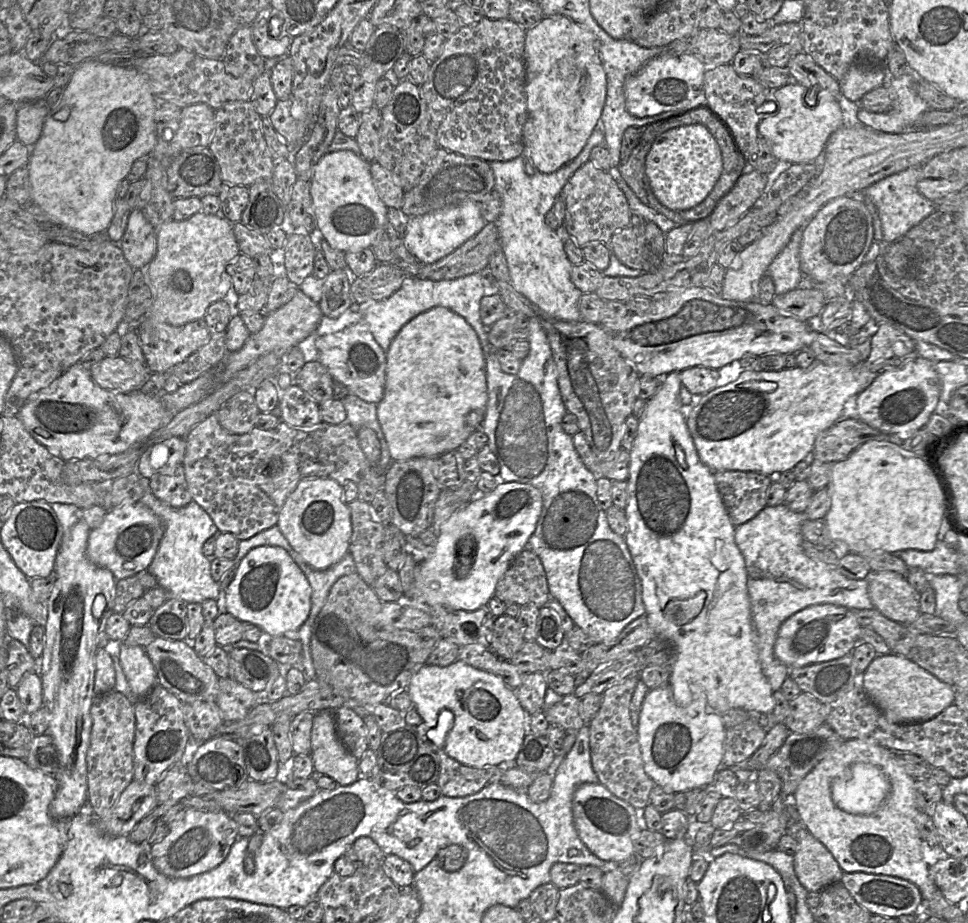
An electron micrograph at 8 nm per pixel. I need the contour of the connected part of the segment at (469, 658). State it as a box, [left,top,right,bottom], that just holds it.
[459,645,523,690]

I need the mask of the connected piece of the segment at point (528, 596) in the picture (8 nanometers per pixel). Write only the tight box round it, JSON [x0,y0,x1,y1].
[494,549,550,609]

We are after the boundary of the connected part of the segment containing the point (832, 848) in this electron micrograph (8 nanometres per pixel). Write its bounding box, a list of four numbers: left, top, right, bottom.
[794,739,934,901]

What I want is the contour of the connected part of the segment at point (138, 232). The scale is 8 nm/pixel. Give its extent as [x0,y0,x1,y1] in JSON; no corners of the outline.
[118,210,157,269]

